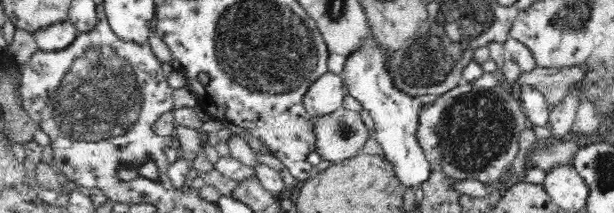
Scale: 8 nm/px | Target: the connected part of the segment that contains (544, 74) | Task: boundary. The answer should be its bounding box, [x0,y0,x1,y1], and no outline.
[512,66,585,107]

